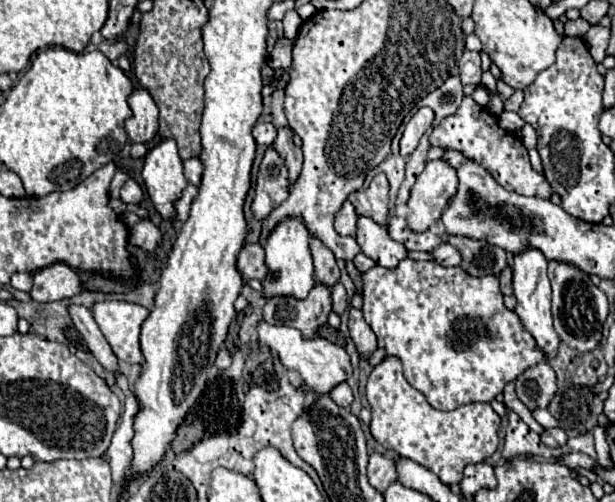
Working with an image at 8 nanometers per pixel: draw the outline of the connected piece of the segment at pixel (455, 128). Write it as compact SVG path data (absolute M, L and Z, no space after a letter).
M465 97L459 111L455 115L443 119L443 123L439 123L433 129L431 145L463 151L465 157L469 157L469 159L477 161L479 165L483 165L493 175L493 179L497 179L507 191L515 191L519 195L541 197L541 199L549 199L553 195L553 189L547 183L545 175L537 173L531 167L529 155L523 155L523 159L521 159L521 153L527 151L525 145L521 143L521 139L517 139L509 131L503 131L497 123L497 117L491 115L485 107L477 105L471 97Z

